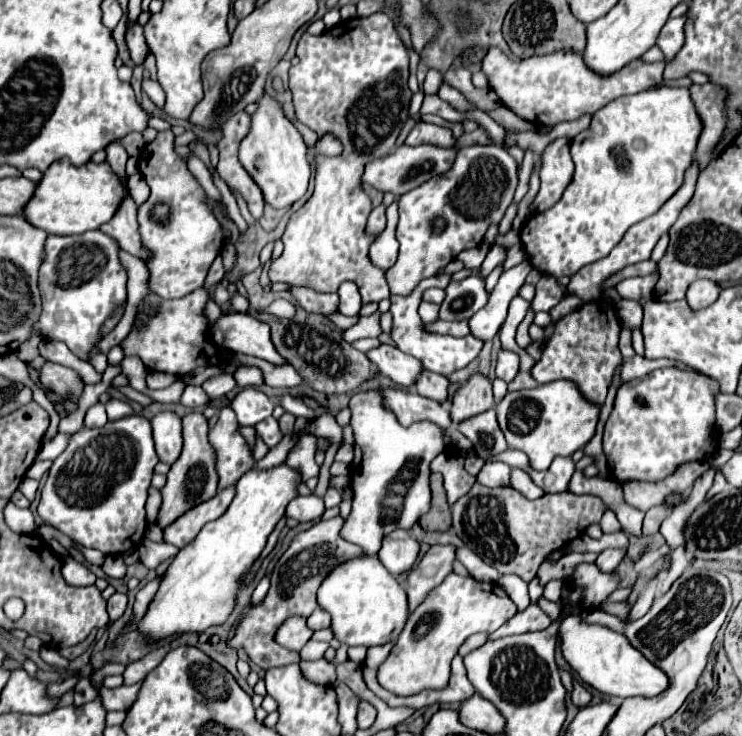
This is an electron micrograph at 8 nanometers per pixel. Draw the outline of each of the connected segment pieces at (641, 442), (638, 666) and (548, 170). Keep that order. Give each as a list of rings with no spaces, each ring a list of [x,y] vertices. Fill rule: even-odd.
[[[662,367],[650,373],[650,377],[640,377],[624,383],[618,389],[614,409],[604,425],[602,445],[608,459],[608,467],[612,477],[618,483],[626,481],[662,481],[666,475],[674,473],[678,465],[690,461],[708,461],[712,453],[718,449],[718,431],[716,431],[716,395],[720,393],[720,385],[710,377],[678,369],[678,367]]]
[[[566,615],[560,625],[564,659],[574,667],[582,681],[592,685],[604,695],[626,697],[656,697],[668,689],[668,677],[652,665],[638,649],[634,649],[622,633],[616,633],[602,625],[578,623],[578,615]]]
[[[556,139],[544,149],[542,155],[542,183],[540,191],[530,205],[532,213],[544,213],[544,209],[554,207],[572,181],[574,175],[574,161],[570,157],[570,139]]]

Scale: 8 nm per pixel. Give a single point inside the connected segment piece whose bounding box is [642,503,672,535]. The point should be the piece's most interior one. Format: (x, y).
(654, 517)

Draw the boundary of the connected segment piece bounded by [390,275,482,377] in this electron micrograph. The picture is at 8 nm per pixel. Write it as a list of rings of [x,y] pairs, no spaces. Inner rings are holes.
[[[442,275],[442,277],[430,277],[420,281],[420,285],[414,289],[414,293],[410,293],[408,297],[390,297],[392,301],[392,307],[390,307],[390,313],[394,317],[394,325],[392,325],[392,339],[396,341],[396,347],[402,349],[402,353],[406,355],[412,355],[416,357],[426,371],[432,371],[432,373],[440,373],[440,375],[450,375],[462,367],[466,367],[472,359],[476,359],[476,355],[480,353],[482,349],[482,341],[478,341],[476,337],[472,335],[466,335],[466,337],[450,337],[450,335],[430,335],[422,329],[422,321],[418,317],[418,305],[420,305],[420,297],[427,289],[436,287],[445,289],[450,281],[451,275]]]

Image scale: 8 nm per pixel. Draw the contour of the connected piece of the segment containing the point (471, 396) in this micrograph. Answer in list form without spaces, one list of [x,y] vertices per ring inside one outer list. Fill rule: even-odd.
[[[472,375],[470,381],[456,391],[450,407],[450,417],[454,425],[460,425],[462,421],[478,413],[484,413],[486,409],[492,407],[494,407],[494,397],[490,379],[484,375]]]

